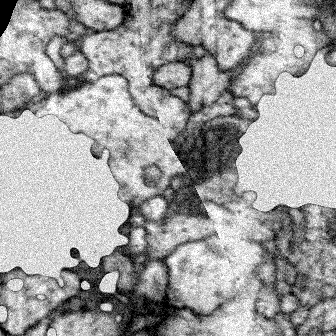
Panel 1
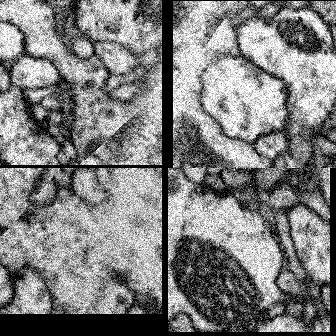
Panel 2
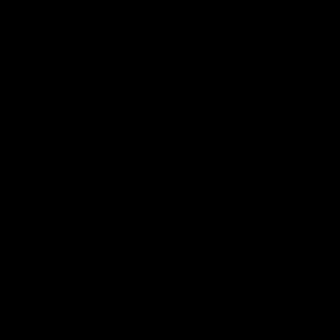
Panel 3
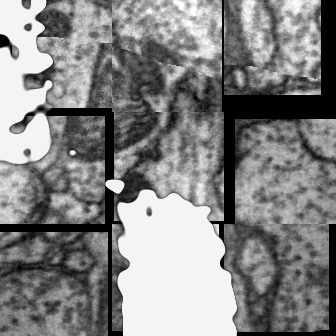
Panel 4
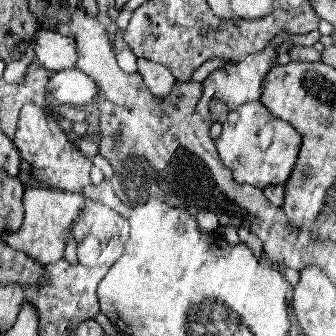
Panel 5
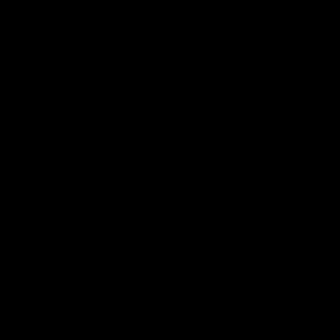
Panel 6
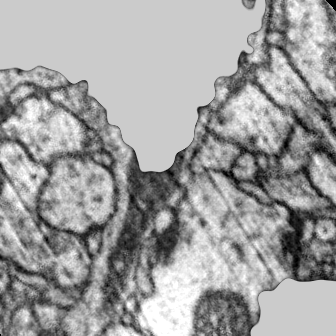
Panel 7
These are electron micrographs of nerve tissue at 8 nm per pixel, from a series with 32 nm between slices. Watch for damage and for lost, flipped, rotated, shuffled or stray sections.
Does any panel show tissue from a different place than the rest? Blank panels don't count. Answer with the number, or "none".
4

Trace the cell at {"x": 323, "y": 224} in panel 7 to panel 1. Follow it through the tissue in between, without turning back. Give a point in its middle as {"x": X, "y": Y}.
{"x": 74, "y": 64}

